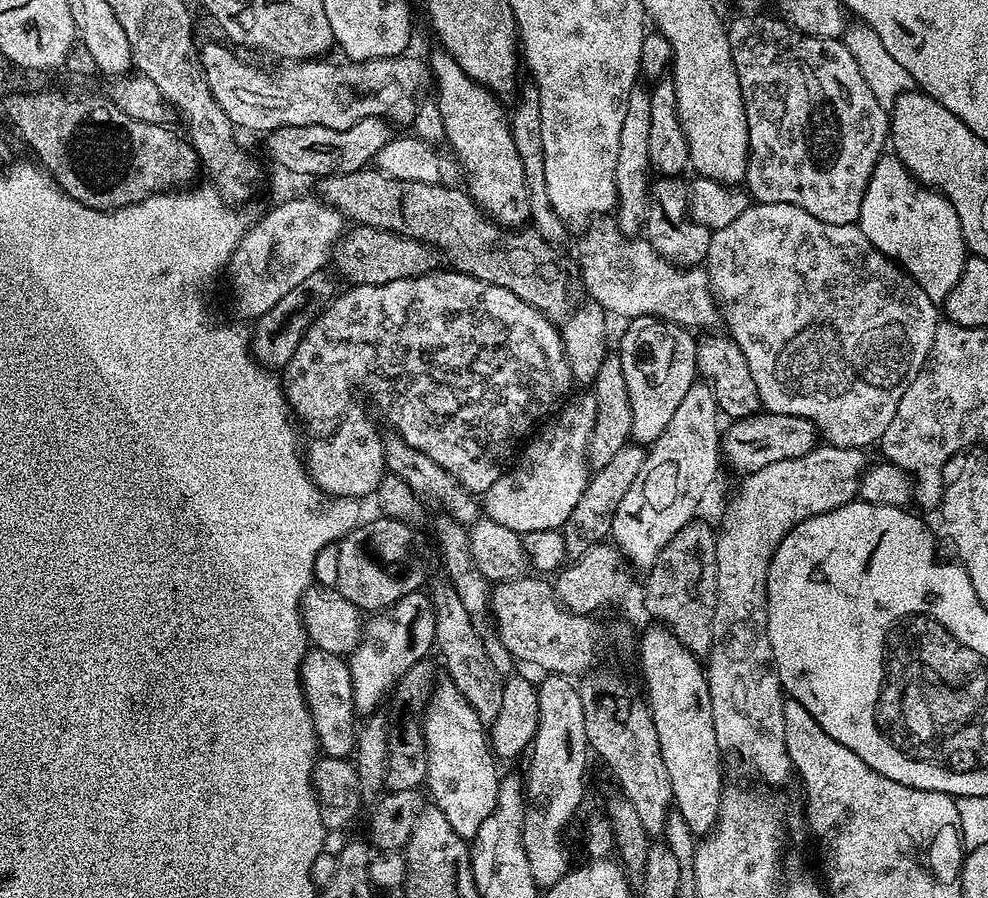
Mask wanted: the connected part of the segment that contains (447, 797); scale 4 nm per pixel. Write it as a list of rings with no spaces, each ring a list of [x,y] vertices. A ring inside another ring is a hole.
[[[448,680],[435,687],[422,727],[424,741],[427,742],[426,786],[432,792],[433,803],[446,816],[455,833],[464,839],[471,840],[476,836],[479,826],[482,826],[486,818],[495,810],[500,785],[500,770],[496,768],[498,762],[489,744],[486,726],[470,702]]]

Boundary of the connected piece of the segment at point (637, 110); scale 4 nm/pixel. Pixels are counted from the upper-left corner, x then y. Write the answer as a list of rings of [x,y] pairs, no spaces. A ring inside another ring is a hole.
[[[632,87],[630,98],[626,101],[626,118],[622,122],[622,135],[618,141],[618,166],[614,166],[614,182],[616,183],[616,207],[614,209],[615,227],[632,238],[641,231],[648,214],[650,199],[650,98],[651,91],[647,87]]]

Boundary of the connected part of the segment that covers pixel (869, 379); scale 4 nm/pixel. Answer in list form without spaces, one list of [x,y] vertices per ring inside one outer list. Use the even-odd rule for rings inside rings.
[[[753,203],[742,214],[738,214],[738,218],[721,223],[712,232],[706,271],[708,285],[712,287],[712,295],[715,296],[722,313],[723,323],[728,323],[727,335],[732,337],[742,354],[746,354],[750,374],[754,374],[754,386],[758,386],[761,405],[767,411],[794,414],[798,418],[814,422],[817,433],[834,447],[867,449],[868,444],[875,445],[879,442],[882,434],[886,434],[886,426],[890,426],[890,421],[898,410],[902,394],[906,394],[910,382],[914,382],[930,354],[938,323],[937,304],[926,298],[926,290],[922,290],[922,286],[918,286],[918,282],[914,282],[912,276],[909,276],[896,261],[883,256],[855,223],[830,225],[829,222],[819,221],[796,205],[760,203]]]

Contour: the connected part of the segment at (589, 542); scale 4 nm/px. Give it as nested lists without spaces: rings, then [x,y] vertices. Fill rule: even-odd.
[[[629,442],[606,466],[589,475],[586,490],[583,491],[582,497],[570,512],[570,518],[560,530],[569,559],[581,557],[594,545],[603,543],[611,535],[613,516],[617,512],[618,504],[626,496],[626,491],[630,490],[630,482],[638,478],[638,470],[642,470],[645,455],[645,449],[641,445]]]

